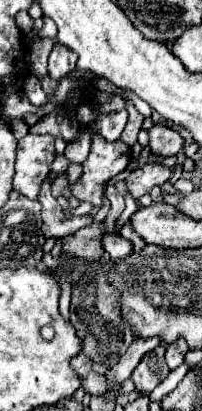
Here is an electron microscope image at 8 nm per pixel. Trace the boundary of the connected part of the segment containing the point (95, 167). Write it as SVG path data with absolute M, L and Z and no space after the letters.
M93 135L89 157L83 161L83 177L73 185L73 195L79 201L89 201L95 207L103 205L103 183L127 169L131 149L123 141L109 143L101 135Z

